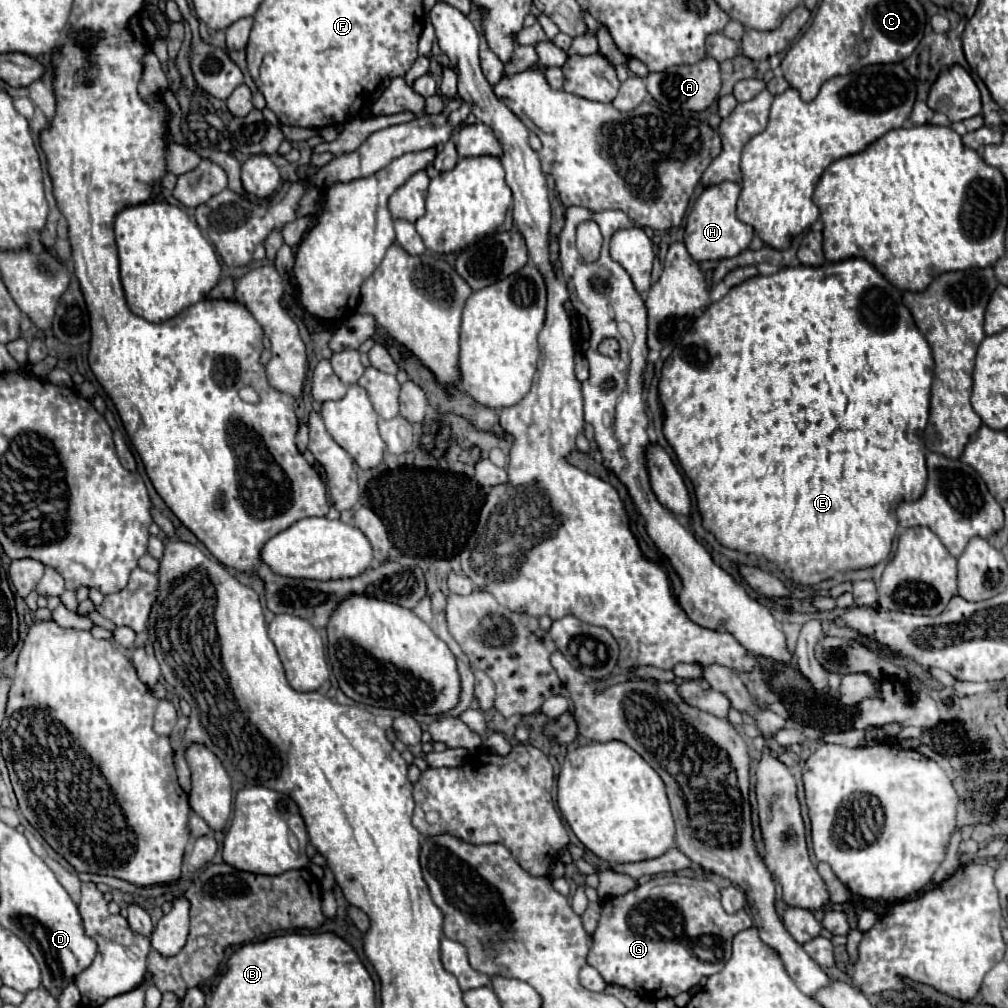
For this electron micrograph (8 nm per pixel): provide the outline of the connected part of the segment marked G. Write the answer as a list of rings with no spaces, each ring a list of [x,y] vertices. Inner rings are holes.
[[[689,880],[653,886],[651,882],[647,882],[623,896],[615,896],[603,902],[601,918],[597,930],[593,932],[593,948],[589,950],[587,962],[601,972],[607,984],[619,984],[623,988],[635,990],[643,1000],[655,1002],[665,996],[675,998],[677,994],[697,986],[703,976],[713,976],[723,970],[723,966],[731,958],[733,936],[751,926],[753,920],[747,910],[741,910],[733,916],[723,910],[719,888],[709,880]]]

